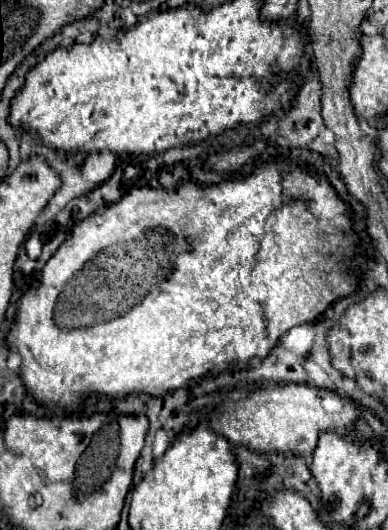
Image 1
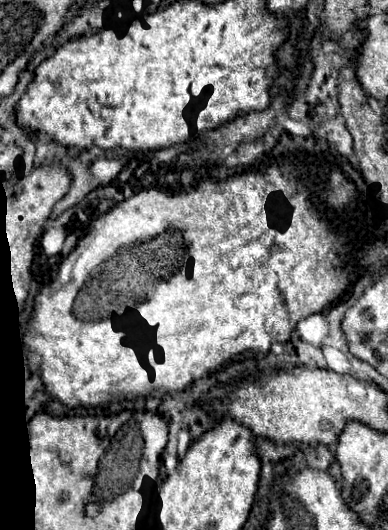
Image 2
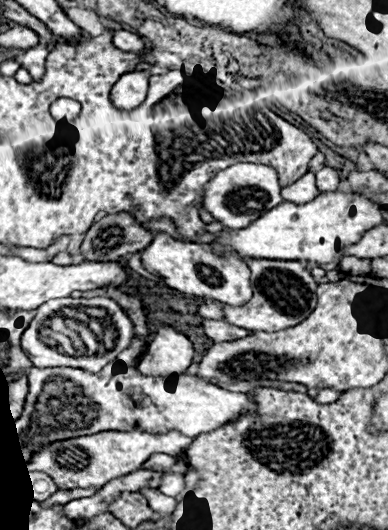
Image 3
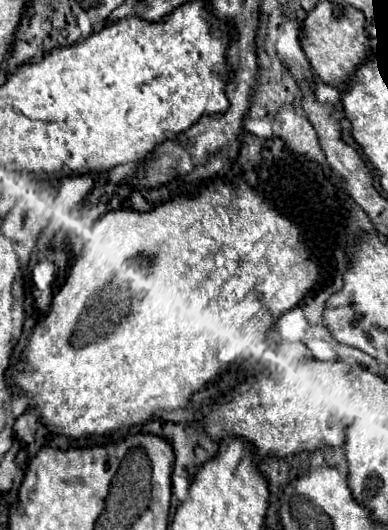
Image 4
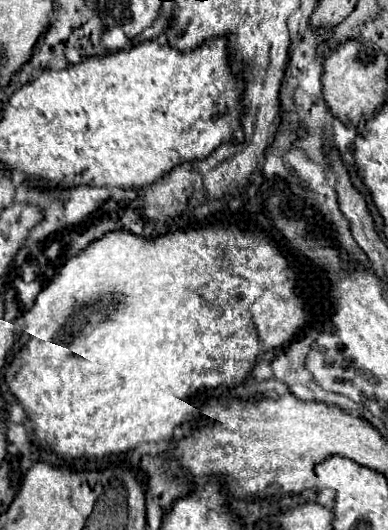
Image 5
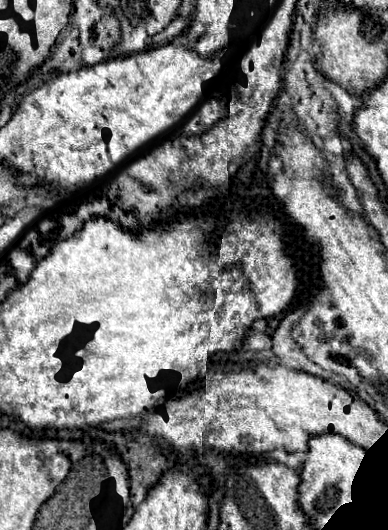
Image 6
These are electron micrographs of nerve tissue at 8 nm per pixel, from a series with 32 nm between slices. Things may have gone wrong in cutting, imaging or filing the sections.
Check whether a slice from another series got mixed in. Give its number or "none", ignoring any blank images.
3

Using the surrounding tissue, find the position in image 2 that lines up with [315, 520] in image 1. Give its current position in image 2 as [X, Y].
[343, 505]

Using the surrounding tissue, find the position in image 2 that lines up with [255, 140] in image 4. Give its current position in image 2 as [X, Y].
[292, 140]

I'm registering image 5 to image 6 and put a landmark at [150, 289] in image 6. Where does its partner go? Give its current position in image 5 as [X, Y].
[159, 297]

